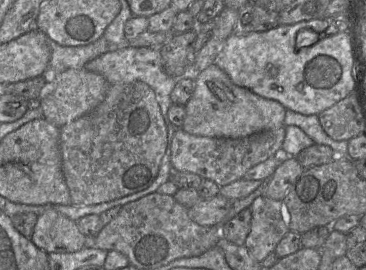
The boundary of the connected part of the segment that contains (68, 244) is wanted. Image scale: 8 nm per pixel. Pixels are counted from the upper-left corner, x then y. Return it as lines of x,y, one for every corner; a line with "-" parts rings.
54,208
38,215
30,240
47,254
76,252
88,245
77,222

